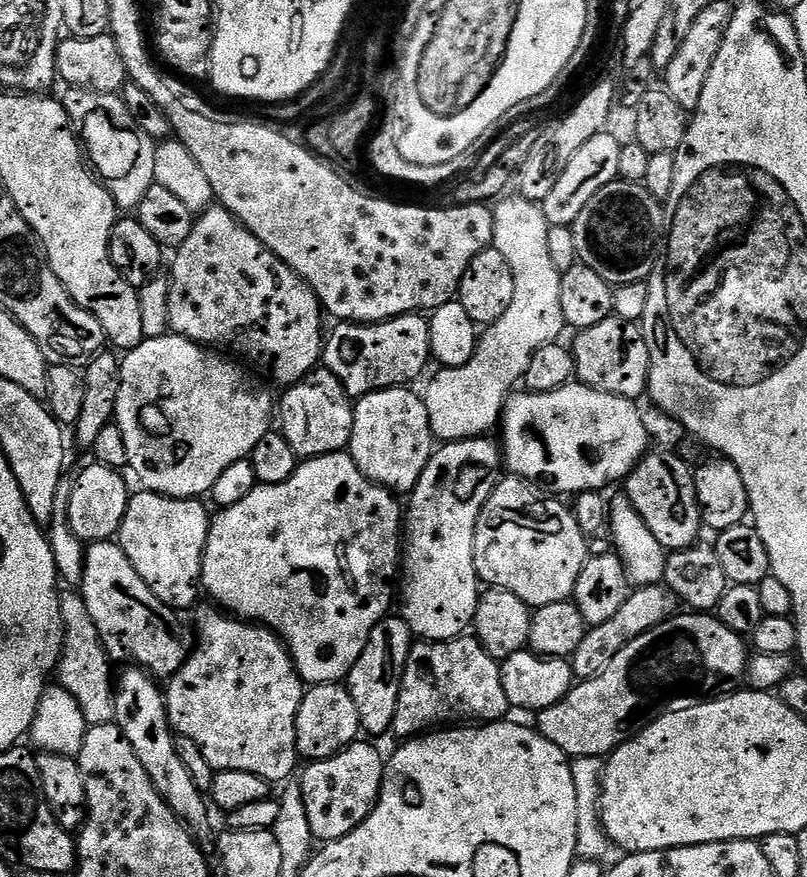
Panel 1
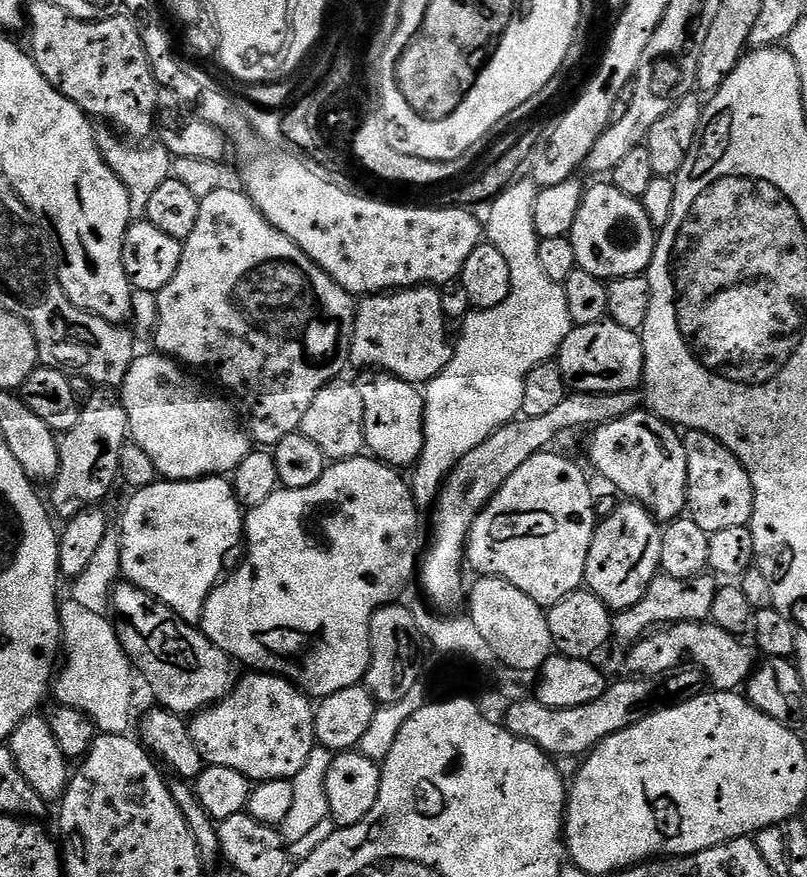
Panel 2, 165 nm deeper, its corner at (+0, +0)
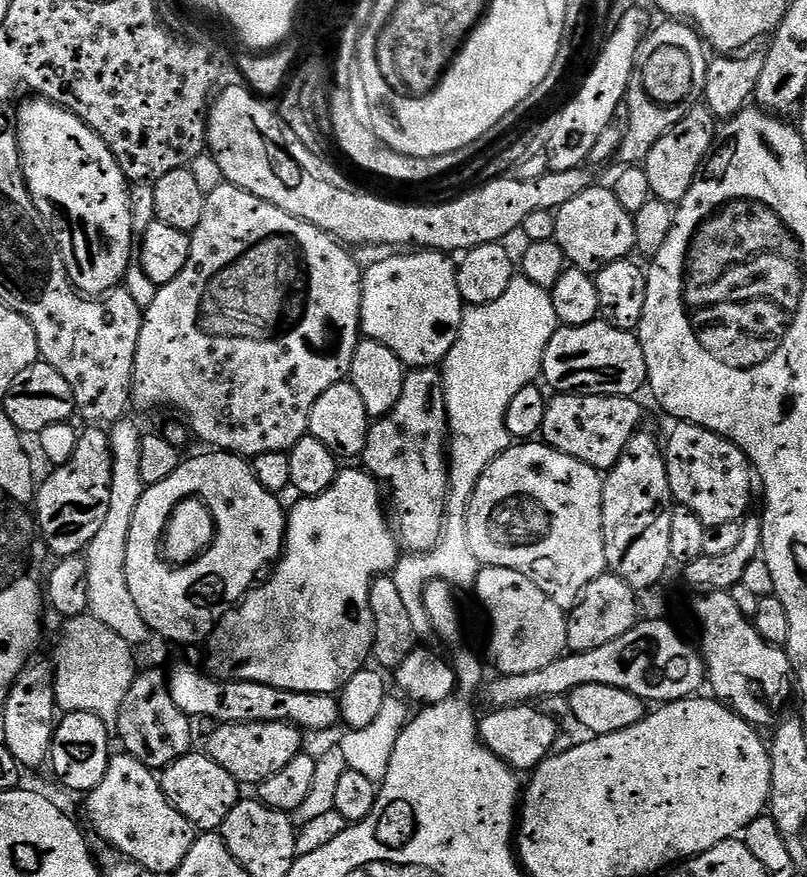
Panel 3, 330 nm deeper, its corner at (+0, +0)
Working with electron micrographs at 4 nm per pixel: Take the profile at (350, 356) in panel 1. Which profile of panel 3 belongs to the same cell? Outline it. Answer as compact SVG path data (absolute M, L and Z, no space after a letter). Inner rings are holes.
M435 250L388 256L363 269L360 331L367 339L394 350L409 369L443 365L458 338L466 305L458 290L457 261Z

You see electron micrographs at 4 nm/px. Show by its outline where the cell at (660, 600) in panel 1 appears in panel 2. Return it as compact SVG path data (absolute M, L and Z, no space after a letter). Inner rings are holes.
M658 574L650 582L646 594L642 594L639 602L629 608L619 609L613 615L612 636L620 639L624 646L628 646L661 626L707 621L711 617L711 606L714 604L717 589L717 581L708 574L694 578L670 578Z

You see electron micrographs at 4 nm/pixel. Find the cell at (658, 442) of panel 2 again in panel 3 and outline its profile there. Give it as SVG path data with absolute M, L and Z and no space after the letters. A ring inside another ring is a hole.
M553 395L546 406L546 418L542 418L540 436L554 450L570 454L591 468L607 470L616 465L628 439L641 427L644 412L638 401L630 396Z

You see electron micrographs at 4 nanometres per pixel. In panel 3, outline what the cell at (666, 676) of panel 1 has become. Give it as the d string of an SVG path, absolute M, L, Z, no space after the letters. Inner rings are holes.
M519 704L513 708L498 708L489 713L489 716L479 717L480 740L499 760L509 764L517 773L531 773L557 747L556 739L560 736L560 728L556 725L559 724L557 717L548 716L539 707Z

